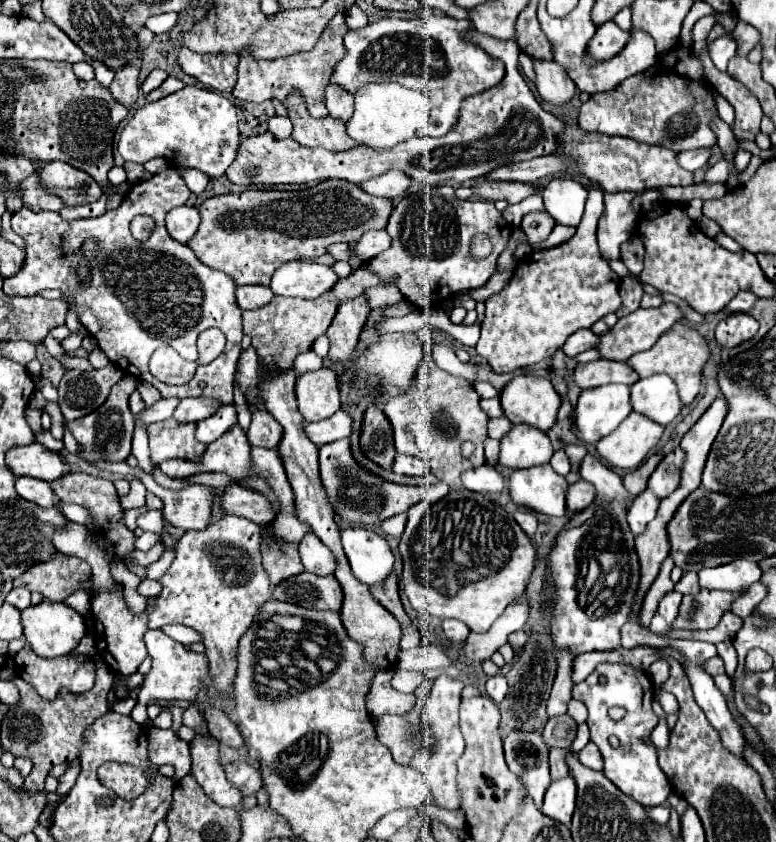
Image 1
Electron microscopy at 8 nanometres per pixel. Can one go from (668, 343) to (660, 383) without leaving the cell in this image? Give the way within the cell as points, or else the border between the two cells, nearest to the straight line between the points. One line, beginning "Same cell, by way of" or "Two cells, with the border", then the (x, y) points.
Two cells, with the border (640, 378), (646, 378), (653, 374), (668, 374), (675, 381), (679, 396), (684, 405)

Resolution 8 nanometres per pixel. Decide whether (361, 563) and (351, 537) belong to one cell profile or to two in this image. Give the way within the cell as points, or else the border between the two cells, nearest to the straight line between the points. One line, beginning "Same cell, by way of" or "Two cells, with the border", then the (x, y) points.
Same cell, by way of (361, 550)

